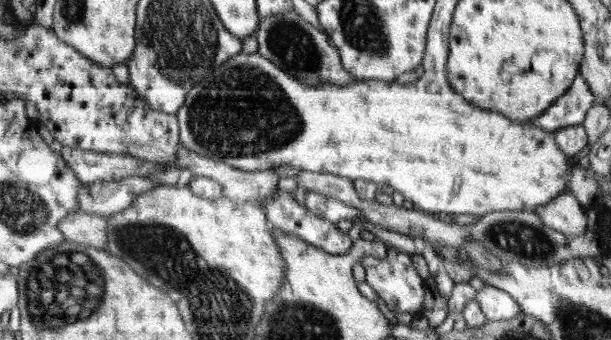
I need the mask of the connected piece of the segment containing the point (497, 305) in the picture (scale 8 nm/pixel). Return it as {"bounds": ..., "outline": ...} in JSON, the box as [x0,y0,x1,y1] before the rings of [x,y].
{"bounds":[475,284,521,321],"outline":[[[485,284],[476,292],[475,298],[487,320],[508,321],[521,314],[519,302],[504,289]]]}

